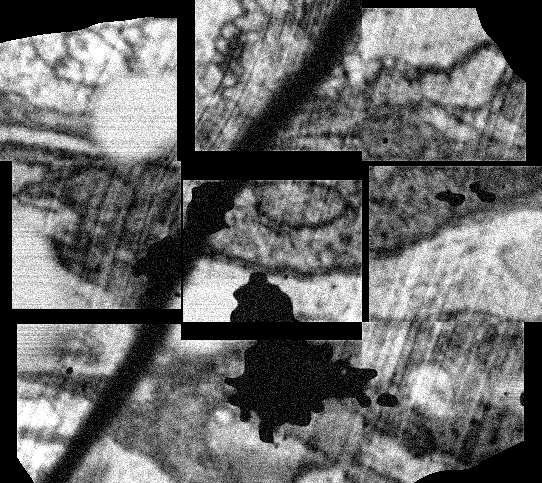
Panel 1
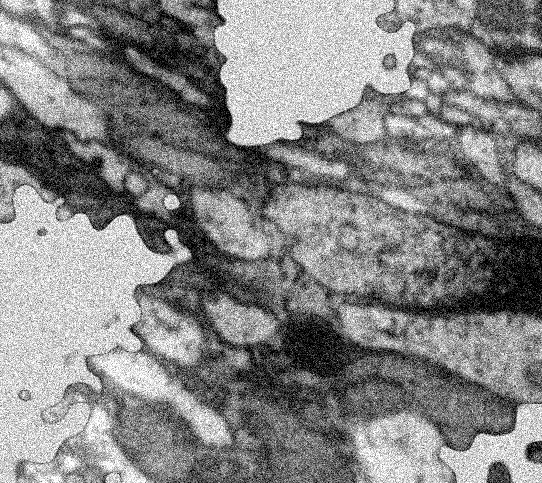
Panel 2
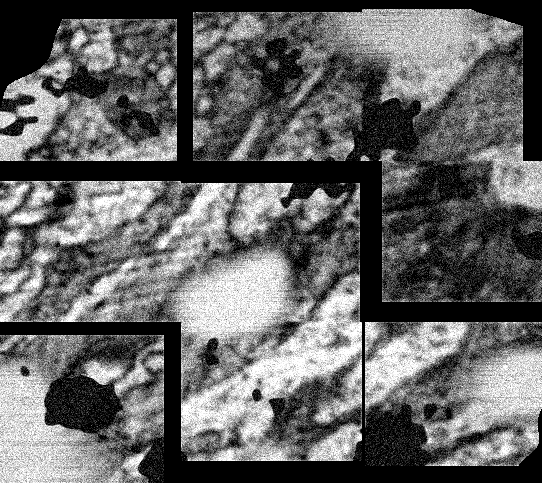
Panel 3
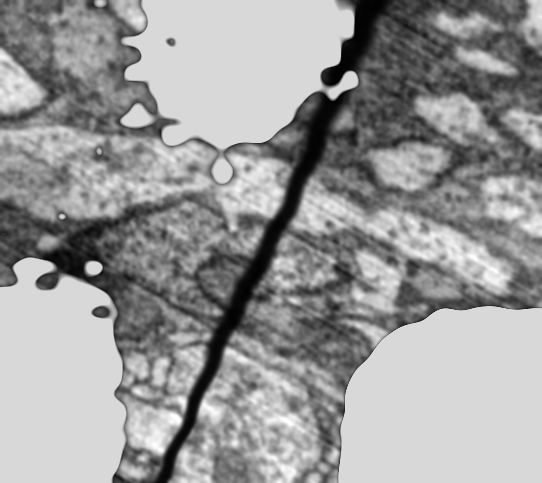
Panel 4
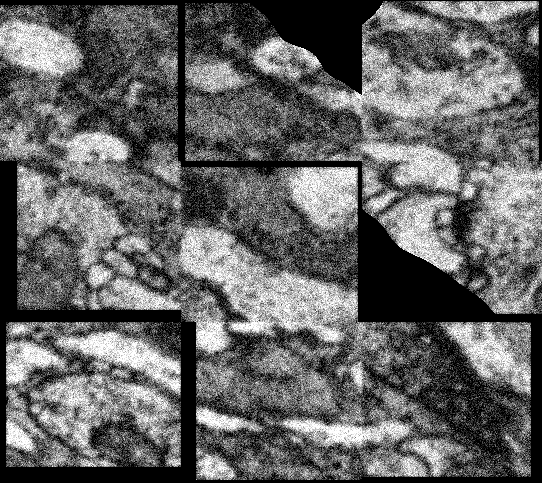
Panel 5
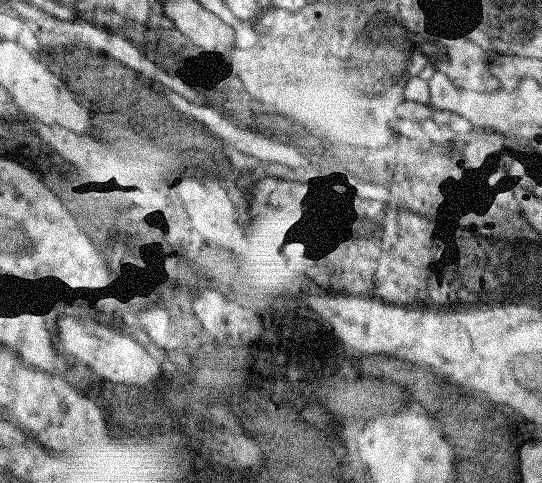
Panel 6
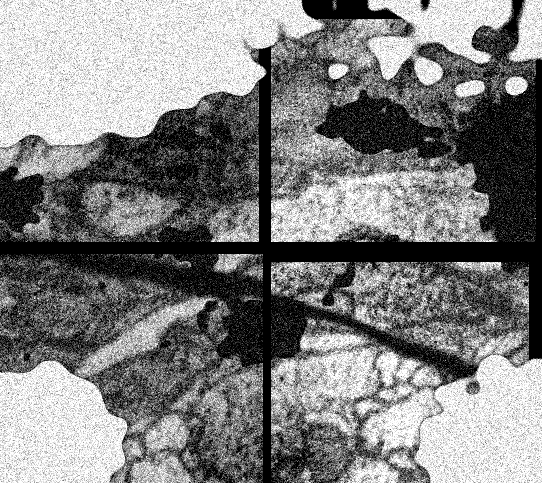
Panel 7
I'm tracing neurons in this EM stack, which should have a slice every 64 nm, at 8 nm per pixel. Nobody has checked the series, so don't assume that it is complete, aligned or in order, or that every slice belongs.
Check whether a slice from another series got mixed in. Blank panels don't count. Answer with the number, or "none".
none

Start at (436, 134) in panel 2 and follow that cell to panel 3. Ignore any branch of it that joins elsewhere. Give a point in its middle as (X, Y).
(216, 63)

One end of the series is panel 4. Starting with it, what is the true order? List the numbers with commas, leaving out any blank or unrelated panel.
4, 7, 1, 5, 6, 2, 3

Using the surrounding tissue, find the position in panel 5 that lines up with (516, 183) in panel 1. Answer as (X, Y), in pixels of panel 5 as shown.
(465, 395)

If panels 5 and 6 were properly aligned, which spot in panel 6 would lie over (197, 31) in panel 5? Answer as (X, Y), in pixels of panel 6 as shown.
(190, 464)

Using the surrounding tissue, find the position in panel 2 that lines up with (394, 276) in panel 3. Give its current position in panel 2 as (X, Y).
(251, 356)

